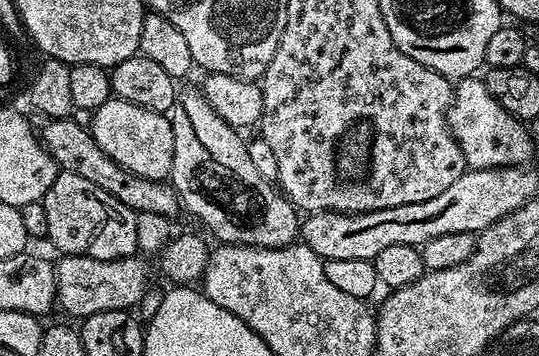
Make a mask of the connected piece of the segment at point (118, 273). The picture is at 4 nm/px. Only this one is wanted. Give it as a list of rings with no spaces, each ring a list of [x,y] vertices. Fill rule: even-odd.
[[[61,255],[55,261],[56,302],[59,311],[68,316],[93,316],[110,310],[132,310],[150,287],[143,259],[128,256],[124,260],[99,260],[89,256]],[[142,260],[142,261],[140,261]]]

